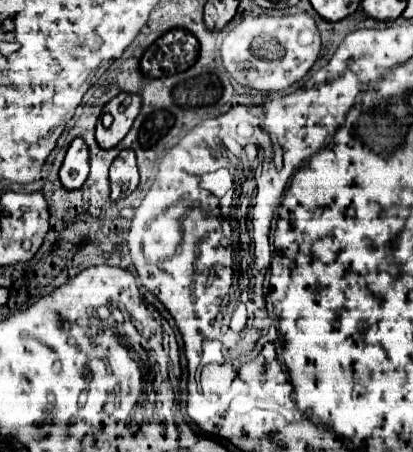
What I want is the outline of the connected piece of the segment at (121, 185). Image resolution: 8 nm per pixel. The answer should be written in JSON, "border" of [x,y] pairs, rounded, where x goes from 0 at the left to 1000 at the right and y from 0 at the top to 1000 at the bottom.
{"border":[[[295,332],[286,350],[266,367],[266,416],[271,442],[291,442],[315,434],[339,403],[339,385],[329,372],[329,345],[320,332]]]}

